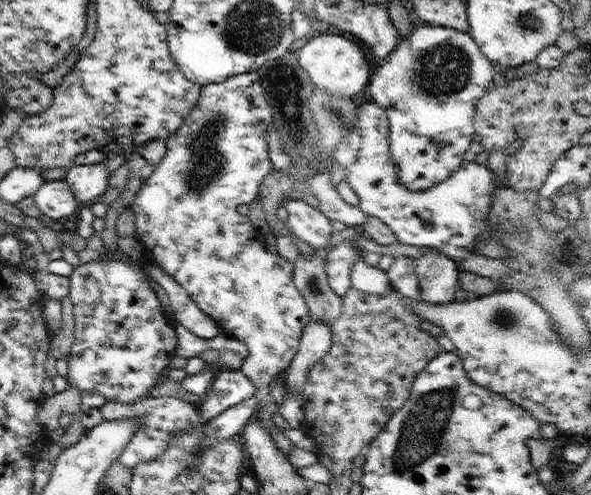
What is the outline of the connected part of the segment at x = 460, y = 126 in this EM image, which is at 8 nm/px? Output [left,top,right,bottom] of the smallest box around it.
[367,22,493,190]

